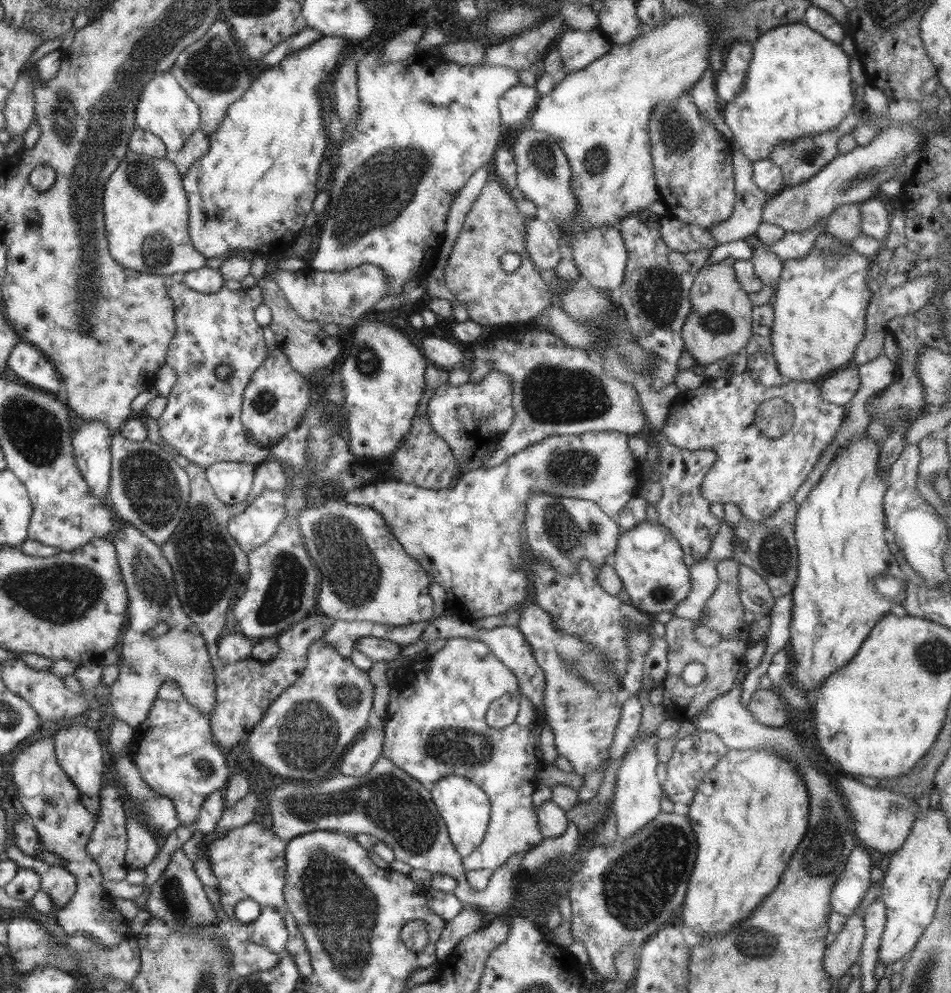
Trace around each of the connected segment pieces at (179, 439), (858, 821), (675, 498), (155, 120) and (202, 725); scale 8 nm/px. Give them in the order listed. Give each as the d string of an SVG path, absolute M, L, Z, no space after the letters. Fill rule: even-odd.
M180 279L167 284L168 296L174 303L175 335L170 341L165 363L176 373L176 384L167 396L164 412L157 418L158 429L165 444L176 449L184 458L207 468L215 462L245 462L258 465L270 456L270 447L264 447L248 436L241 421L243 394L250 378L268 356L263 327L254 319L255 308L263 303L263 292L259 286L230 290L222 287L218 292L204 294L196 292ZM220 365L231 366L234 373L227 380L216 377Z
M840 778L837 789L848 805L859 844L870 846L886 855L904 844L918 815L919 808L914 799L880 785L869 786L850 778Z
M649 426L648 438L651 438L659 450L659 473L657 480L662 485L663 494L660 501L655 504L658 513L657 522L665 526L682 547L683 561L686 566L700 562L708 554L711 542L716 540L716 533L722 522L710 511L712 502L701 494L701 484L711 465L716 462L717 456L710 449L698 449L693 451L680 450L670 444L662 432L662 428Z
M170 71L156 74L154 78L145 83L140 100L136 104L135 124L140 129L160 138L168 152L175 153L182 149L186 140L189 140L196 130L199 130L200 120L198 106L188 97Z
M170 679L164 681L146 720L135 728L128 748L128 755L143 781L154 792L173 800L177 819L182 826L196 822L206 797L230 782L227 760L219 745L213 741L209 720L192 705L176 682ZM202 760L208 762L209 772L198 767L198 762Z

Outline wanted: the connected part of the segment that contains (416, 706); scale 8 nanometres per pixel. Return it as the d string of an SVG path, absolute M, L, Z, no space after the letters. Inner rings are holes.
M450 638L436 654L425 657L416 669L414 680L400 676L400 680L390 689L387 721L382 756L399 766L406 774L421 784L432 784L447 776L461 776L476 783L491 802L489 825L481 845L468 856L462 858L466 871L478 869L496 870L512 855L528 852L544 838L538 828L537 813L532 806L532 794L538 783L536 773L543 767L540 737L544 720L527 696L519 692L516 675L496 657L484 642L470 638ZM519 693L520 711L513 724L503 728L492 728L486 723L486 713L490 703L504 694Z

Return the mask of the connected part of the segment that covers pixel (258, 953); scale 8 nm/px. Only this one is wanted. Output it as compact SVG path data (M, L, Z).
M241 942L230 955L230 959L236 974L245 977L255 972L272 970L280 958L265 946Z

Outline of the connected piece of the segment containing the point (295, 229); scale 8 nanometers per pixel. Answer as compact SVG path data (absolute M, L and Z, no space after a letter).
M323 36L320 40L312 42L305 49L289 54L289 57L286 57L276 66L270 66L264 72L260 72L254 78L243 98L236 100L231 106L228 106L226 117L223 118L218 130L208 135L208 152L190 166L188 173L183 178L183 187L188 197L189 206L188 234L194 248L200 254L203 254L206 258L216 258L216 256L224 256L224 254L230 254L231 252L249 251L254 255L275 256L282 255L295 243L301 229L304 227L306 215L313 210L313 202L317 195L316 182L318 181L318 174L321 163L325 160L327 149L330 147L327 130L324 126L324 118L322 118L322 108L320 108L320 86L328 84L335 77L341 60L343 60L343 57L346 57L346 53L344 53L346 42L348 40L343 37Z

